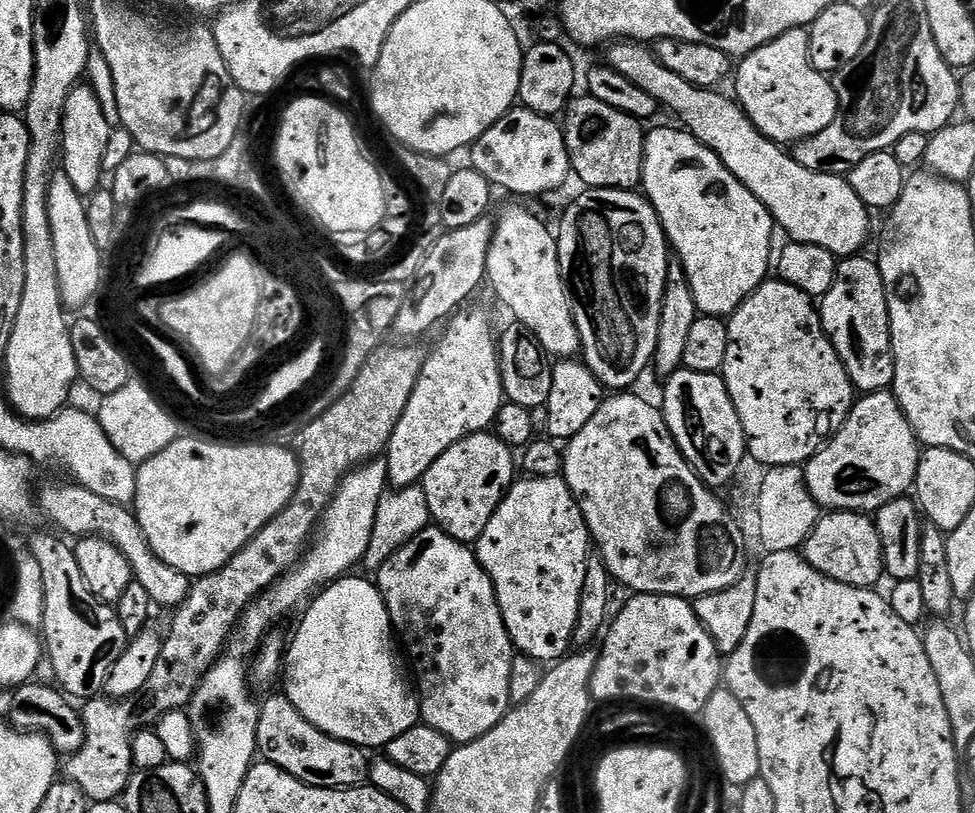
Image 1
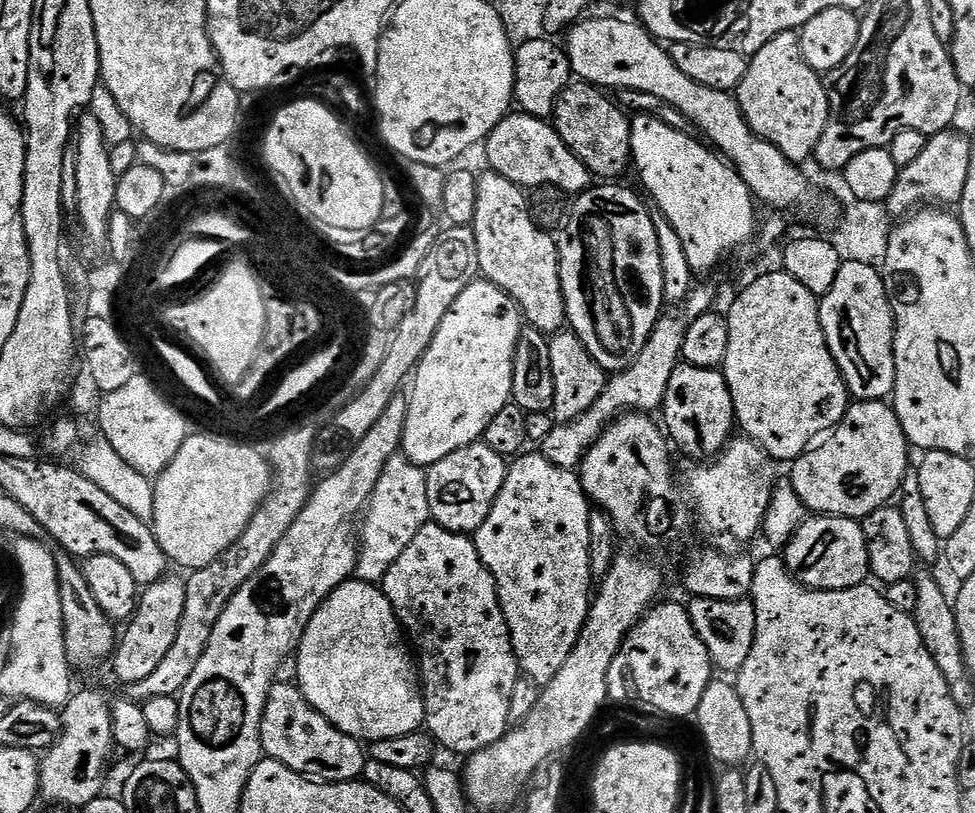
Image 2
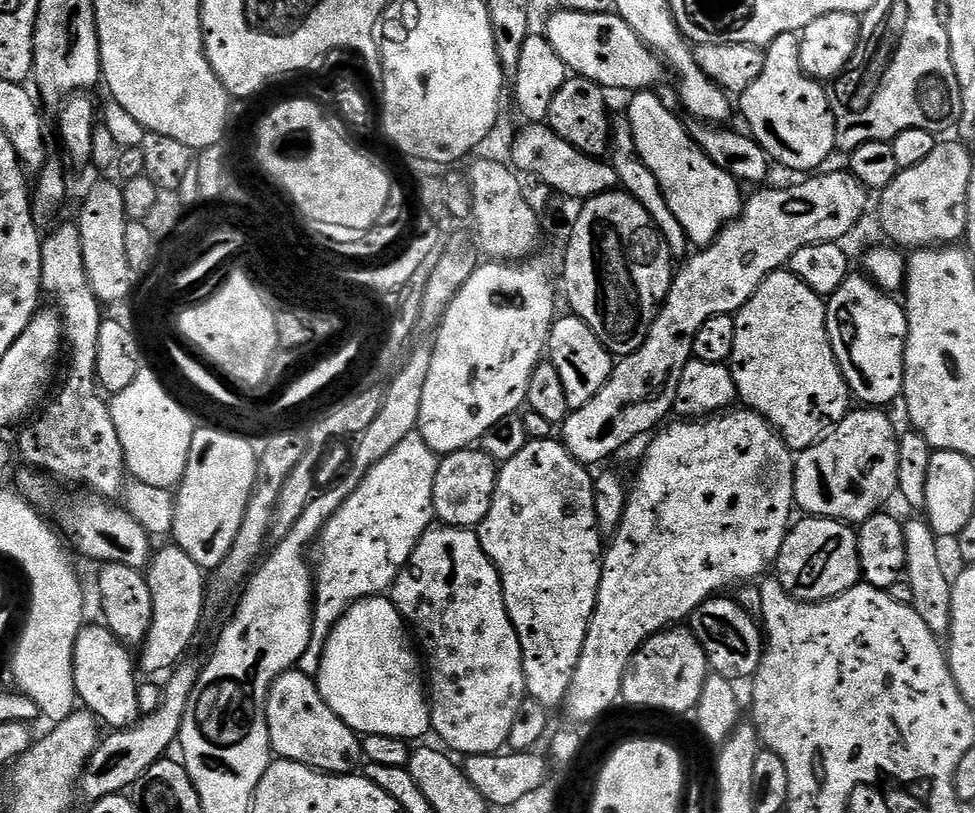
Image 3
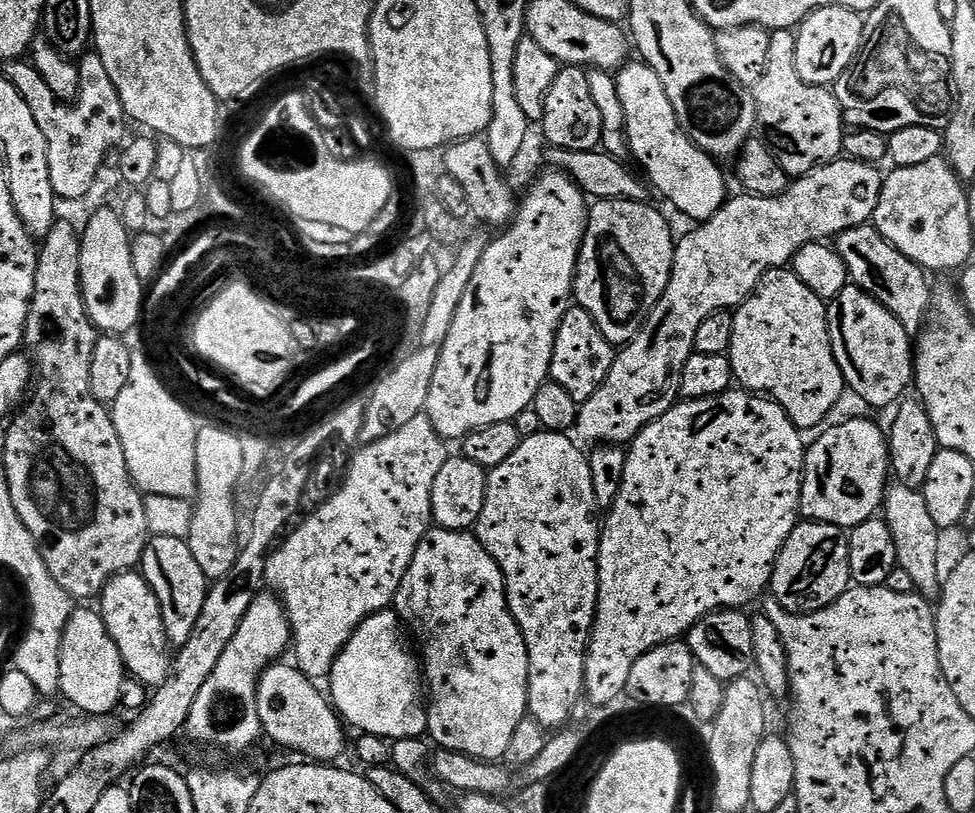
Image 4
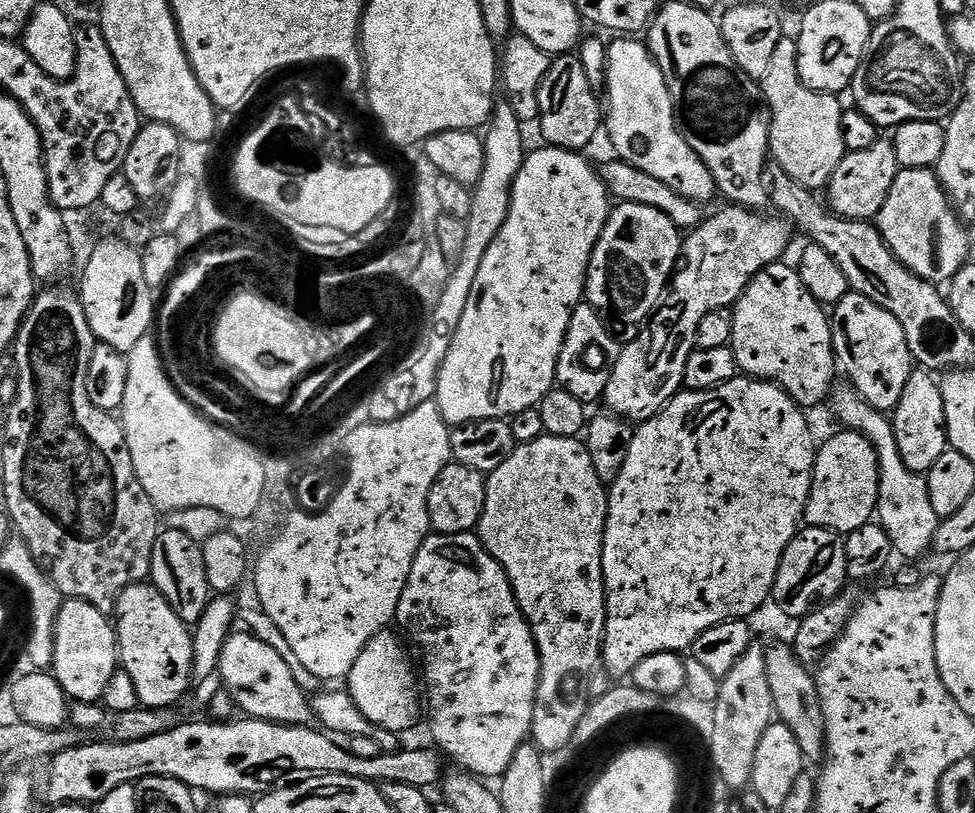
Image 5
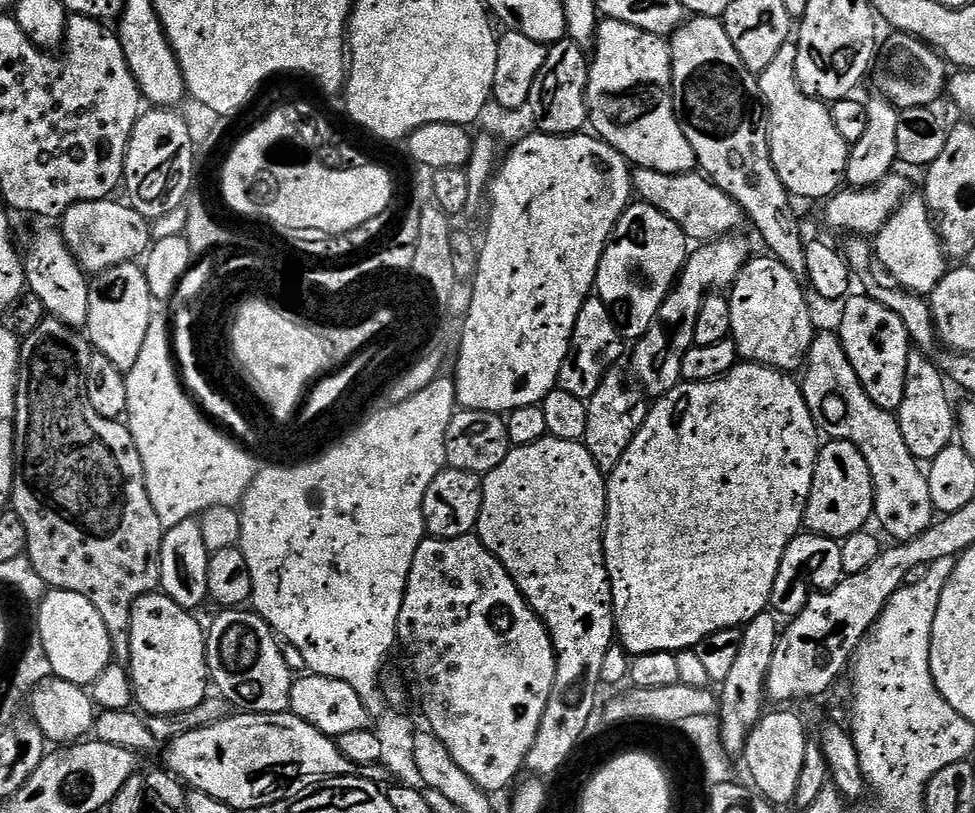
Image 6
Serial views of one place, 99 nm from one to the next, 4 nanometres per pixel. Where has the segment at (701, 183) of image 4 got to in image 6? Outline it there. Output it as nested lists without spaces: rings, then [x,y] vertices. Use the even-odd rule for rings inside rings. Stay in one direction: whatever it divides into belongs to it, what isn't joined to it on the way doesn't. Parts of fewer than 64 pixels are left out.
[[[601,19],[596,30],[595,47],[590,52],[588,65],[588,118],[590,128],[600,139],[605,140],[610,146],[614,146],[628,159],[629,165],[636,168],[649,168],[650,170],[662,170],[662,174],[682,174],[693,171],[697,167],[696,155],[686,142],[686,134],[682,134],[682,126],[676,117],[674,102],[672,101],[672,59],[668,49],[668,40],[663,36],[655,36],[649,32],[638,30],[638,26],[626,26],[626,22],[614,22],[613,20]]]

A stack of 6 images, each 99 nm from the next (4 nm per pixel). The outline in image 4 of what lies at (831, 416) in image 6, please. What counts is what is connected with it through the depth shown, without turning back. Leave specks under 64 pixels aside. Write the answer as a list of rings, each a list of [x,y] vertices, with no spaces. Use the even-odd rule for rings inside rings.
[[[899,482],[889,483],[884,493],[882,519],[890,526],[894,537],[894,550],[898,550],[896,563],[914,582],[916,592],[925,598],[939,597],[942,591],[942,572],[940,576],[940,536],[942,529],[930,518],[926,498],[919,488],[911,488]]]

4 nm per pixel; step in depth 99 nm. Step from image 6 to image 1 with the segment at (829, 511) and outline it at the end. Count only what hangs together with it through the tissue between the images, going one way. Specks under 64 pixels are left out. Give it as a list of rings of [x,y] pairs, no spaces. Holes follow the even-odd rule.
[[[888,390],[869,392],[853,403],[844,425],[836,429],[824,447],[803,465],[805,485],[821,509],[874,514],[886,506],[886,502],[897,500],[915,485],[921,451],[922,445],[895,395]]]

